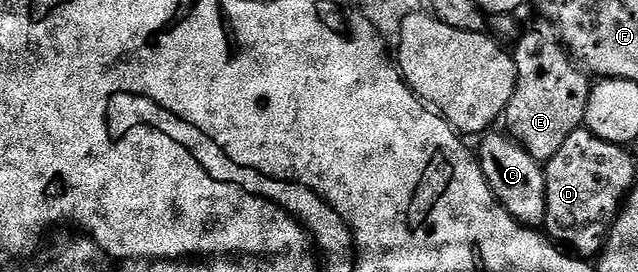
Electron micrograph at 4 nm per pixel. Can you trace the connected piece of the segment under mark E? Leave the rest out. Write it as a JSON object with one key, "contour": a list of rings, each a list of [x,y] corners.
{"contour":[[[540,19],[537,22],[533,29],[519,34],[520,42],[514,48],[516,90],[504,112],[502,125],[505,125],[503,128],[507,136],[513,137],[532,158],[547,163],[551,157],[558,155],[562,143],[566,143],[566,139],[570,139],[570,135],[574,135],[574,131],[584,125],[587,100],[590,99],[594,85],[592,81],[588,82],[589,74],[573,61],[559,33],[545,20]]]}

